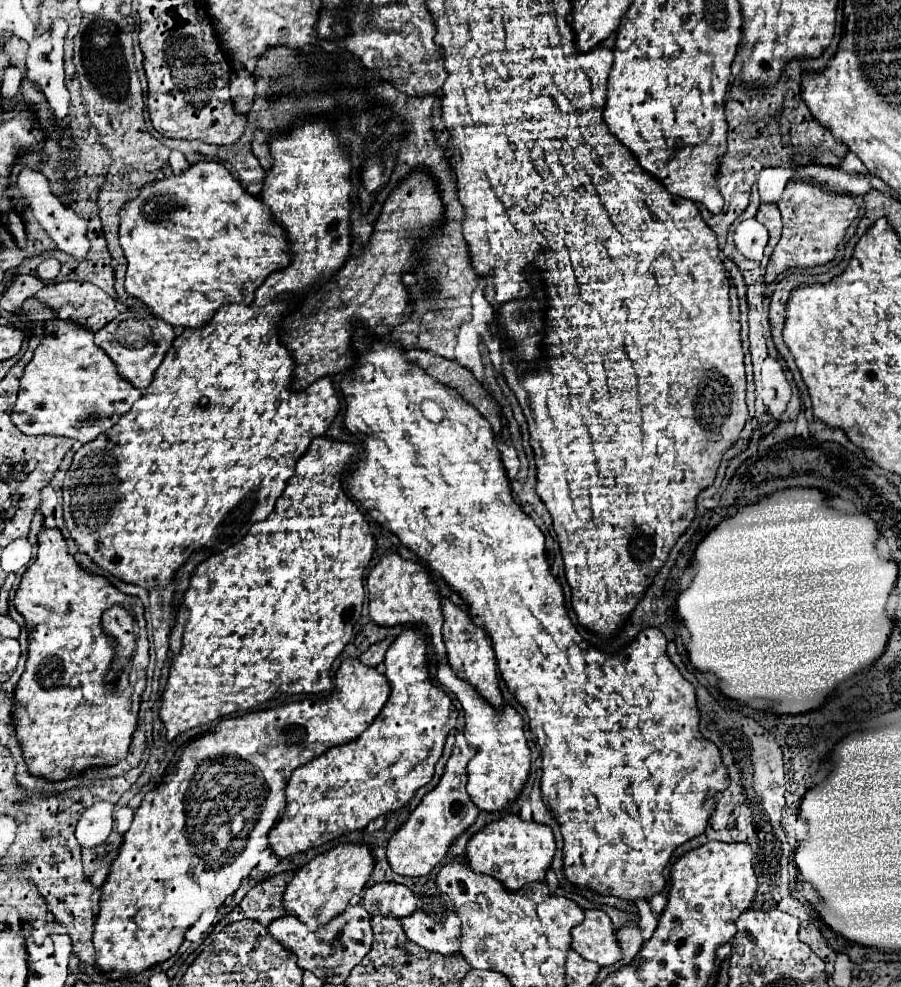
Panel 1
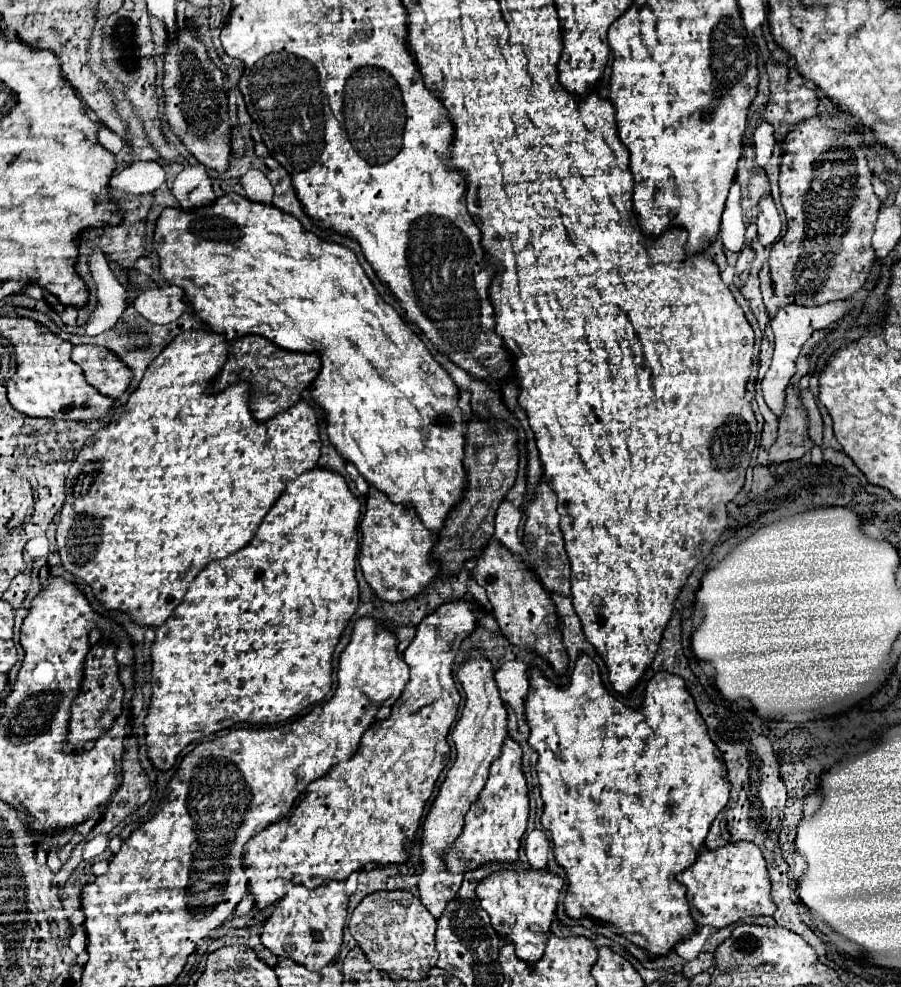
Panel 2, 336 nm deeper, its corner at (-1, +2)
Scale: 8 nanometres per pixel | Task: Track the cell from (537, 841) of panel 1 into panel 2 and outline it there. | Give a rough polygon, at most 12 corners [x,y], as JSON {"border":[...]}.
{"border":[[502,868],[476,886],[516,956],[534,964],[564,880]]}

